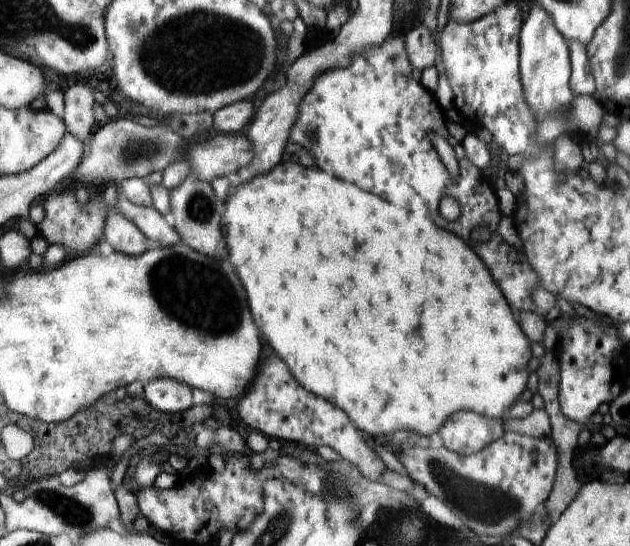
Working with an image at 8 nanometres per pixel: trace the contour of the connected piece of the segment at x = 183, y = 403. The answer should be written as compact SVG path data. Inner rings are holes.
M158 378L144 386L146 401L158 411L173 414L192 407L192 390L185 383Z

